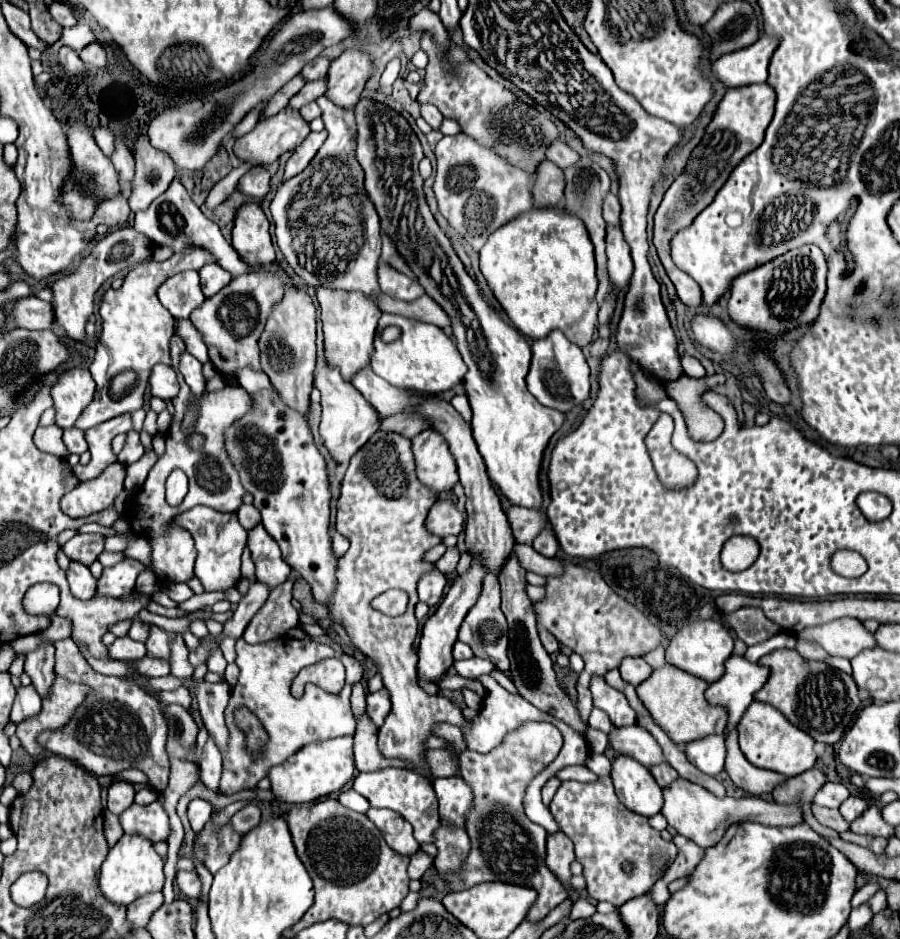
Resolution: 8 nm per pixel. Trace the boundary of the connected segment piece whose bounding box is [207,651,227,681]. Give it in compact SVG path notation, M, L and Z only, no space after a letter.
M221 651L213 653L213 657L209 659L209 665L207 665L207 669L209 669L209 671L213 671L213 673L217 673L217 675L221 677L221 681L223 681L225 667L227 667L227 661L223 659L223 653L221 653Z

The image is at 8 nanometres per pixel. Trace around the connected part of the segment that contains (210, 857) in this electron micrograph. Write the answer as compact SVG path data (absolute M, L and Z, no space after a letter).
M209 823L197 837L195 857L201 863L205 863L205 867L215 875L225 865L225 861L231 859L239 843L241 843L241 837L229 825L223 827L221 833L213 833L211 823Z

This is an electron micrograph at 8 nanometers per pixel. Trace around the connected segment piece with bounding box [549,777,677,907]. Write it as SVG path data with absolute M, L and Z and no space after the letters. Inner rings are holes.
M599 777L595 783L563 781L549 811L561 825L561 831L575 843L575 857L583 865L587 893L597 901L609 901L619 907L633 897L645 895L677 857L673 841L663 841L659 831L649 827L647 817L631 813L621 805L611 777ZM625 861L633 863L631 875L621 869Z

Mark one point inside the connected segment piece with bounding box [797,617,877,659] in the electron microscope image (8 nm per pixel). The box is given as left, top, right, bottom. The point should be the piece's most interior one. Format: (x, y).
(846, 637)

